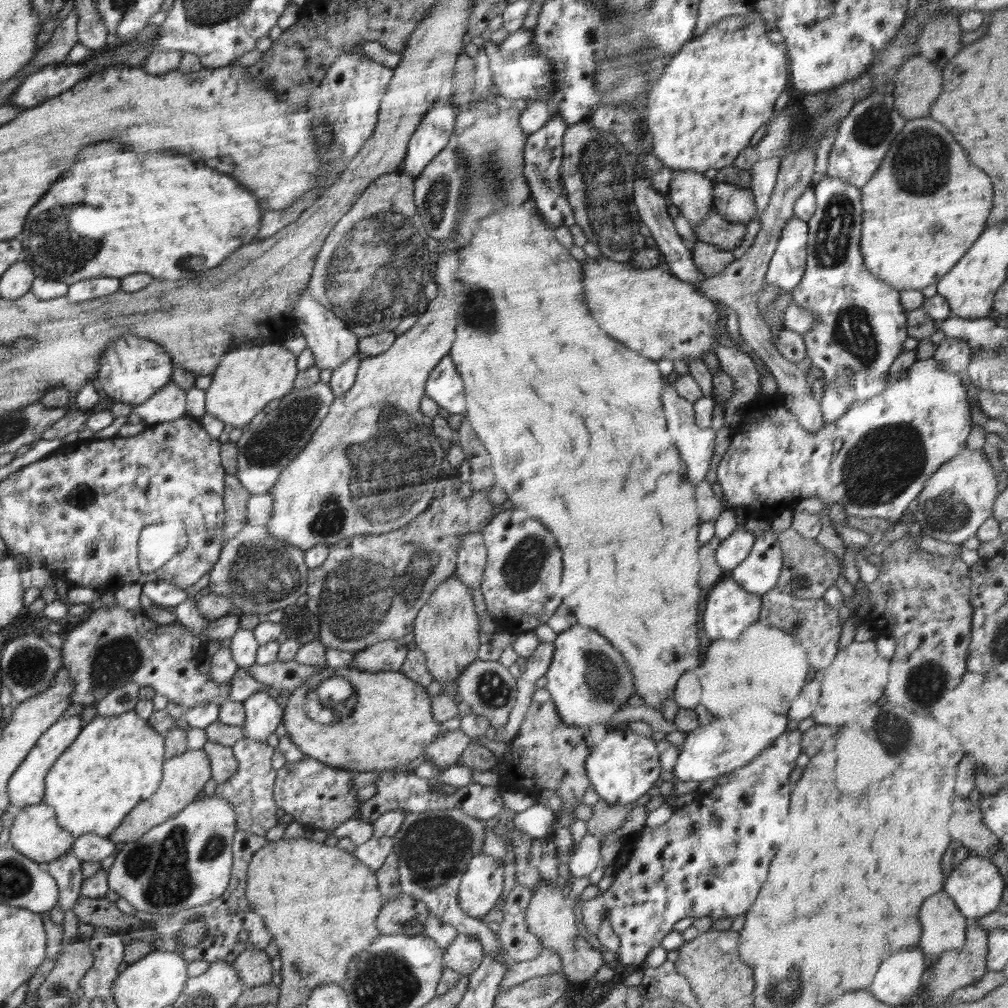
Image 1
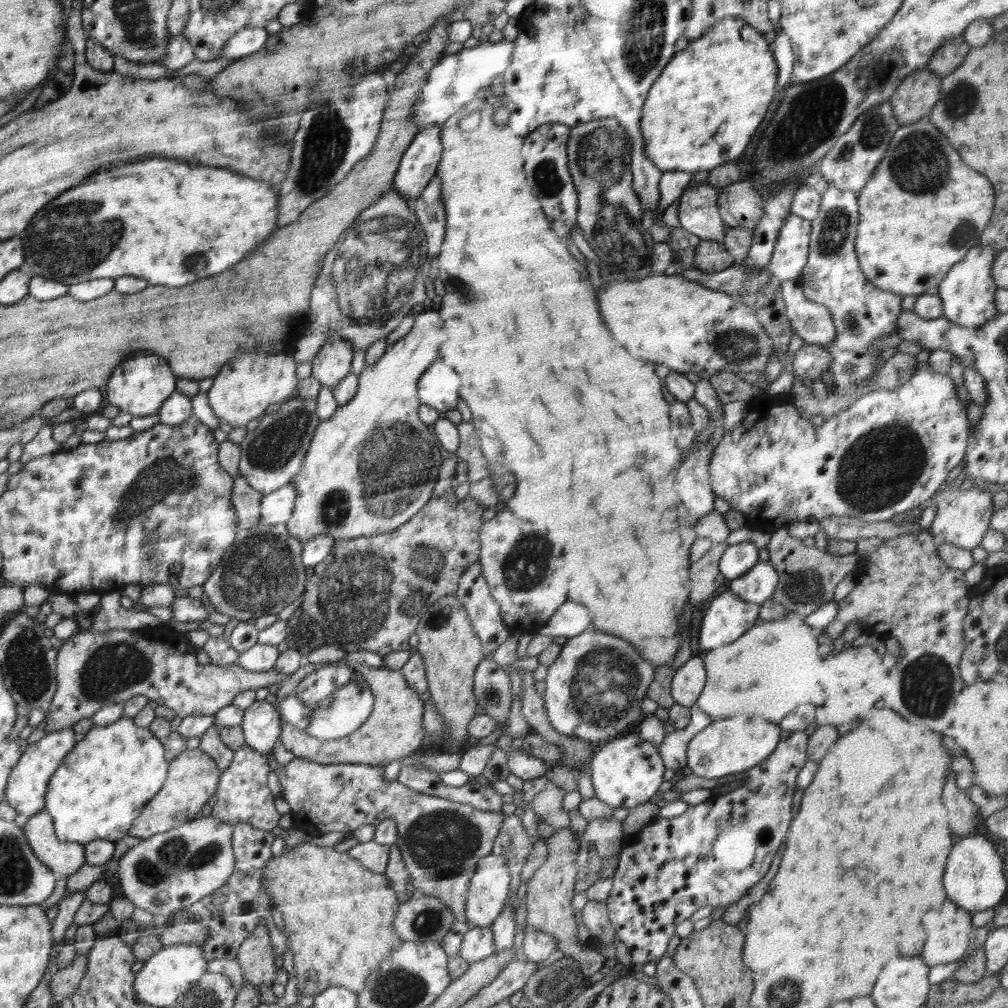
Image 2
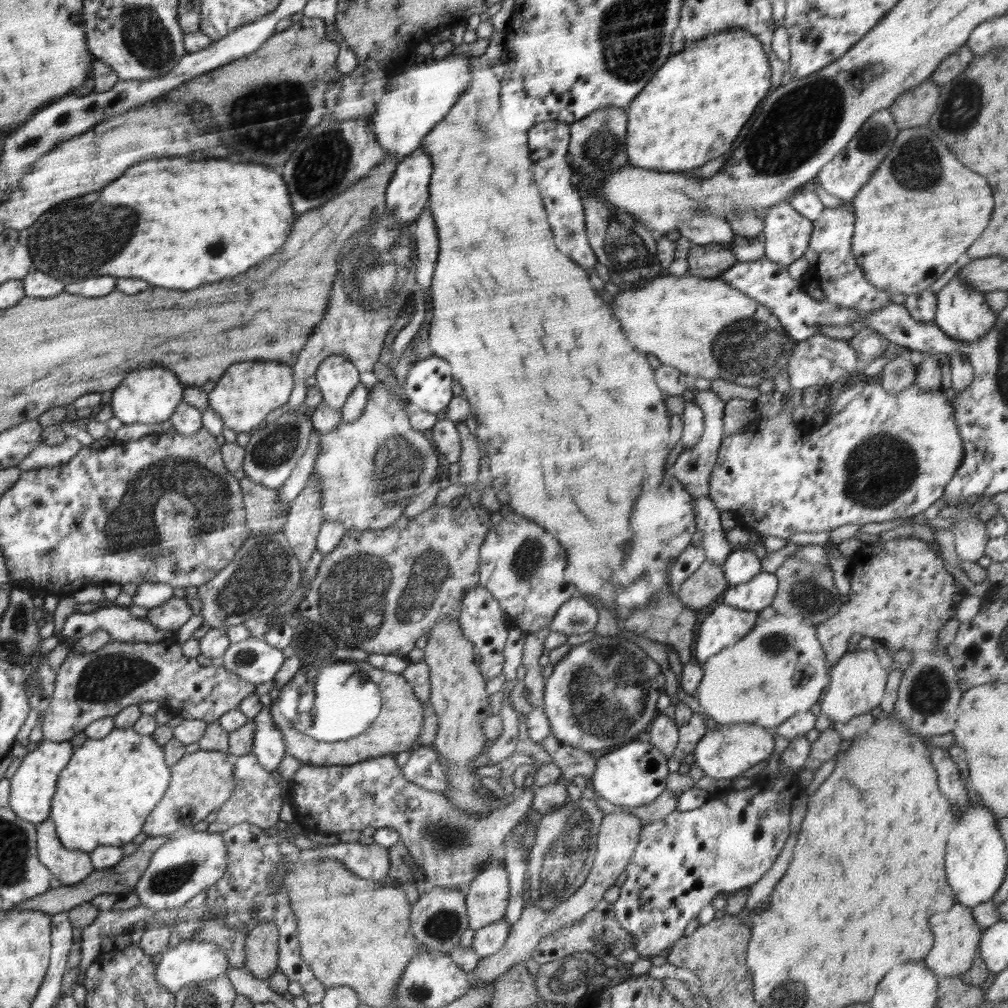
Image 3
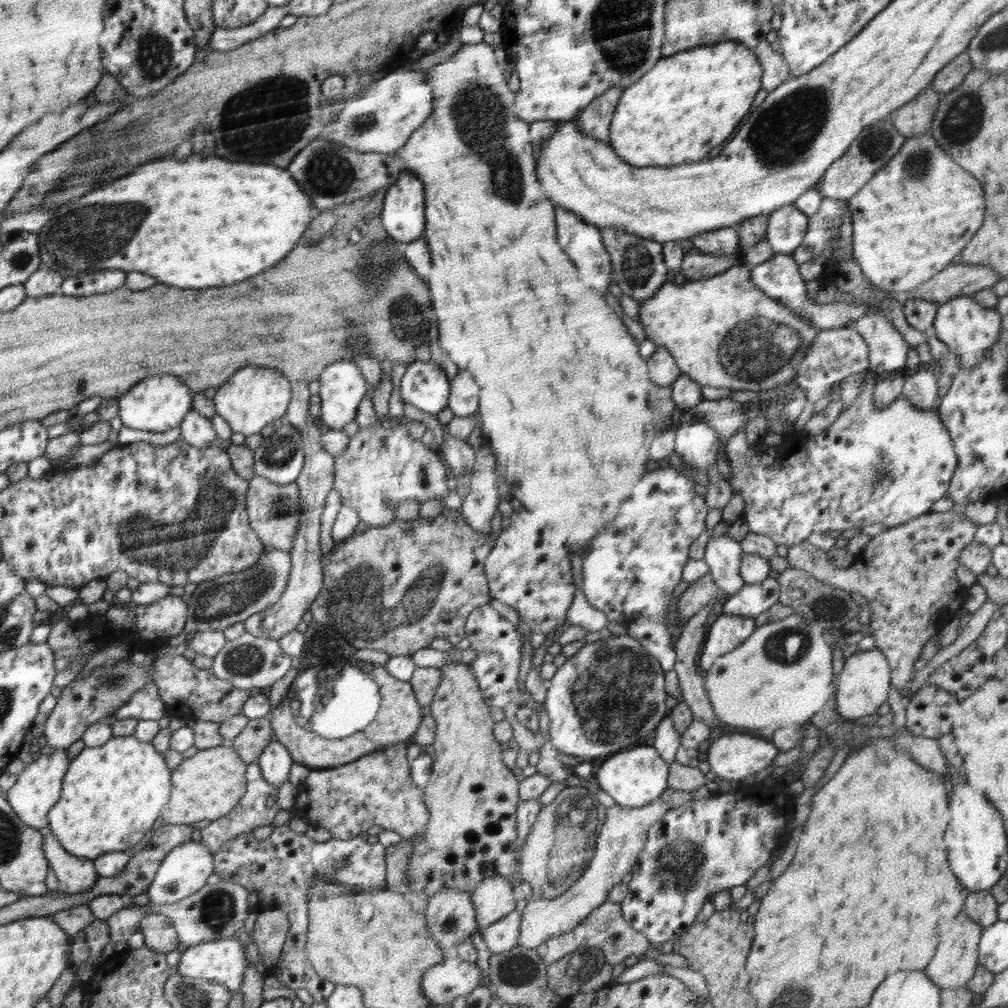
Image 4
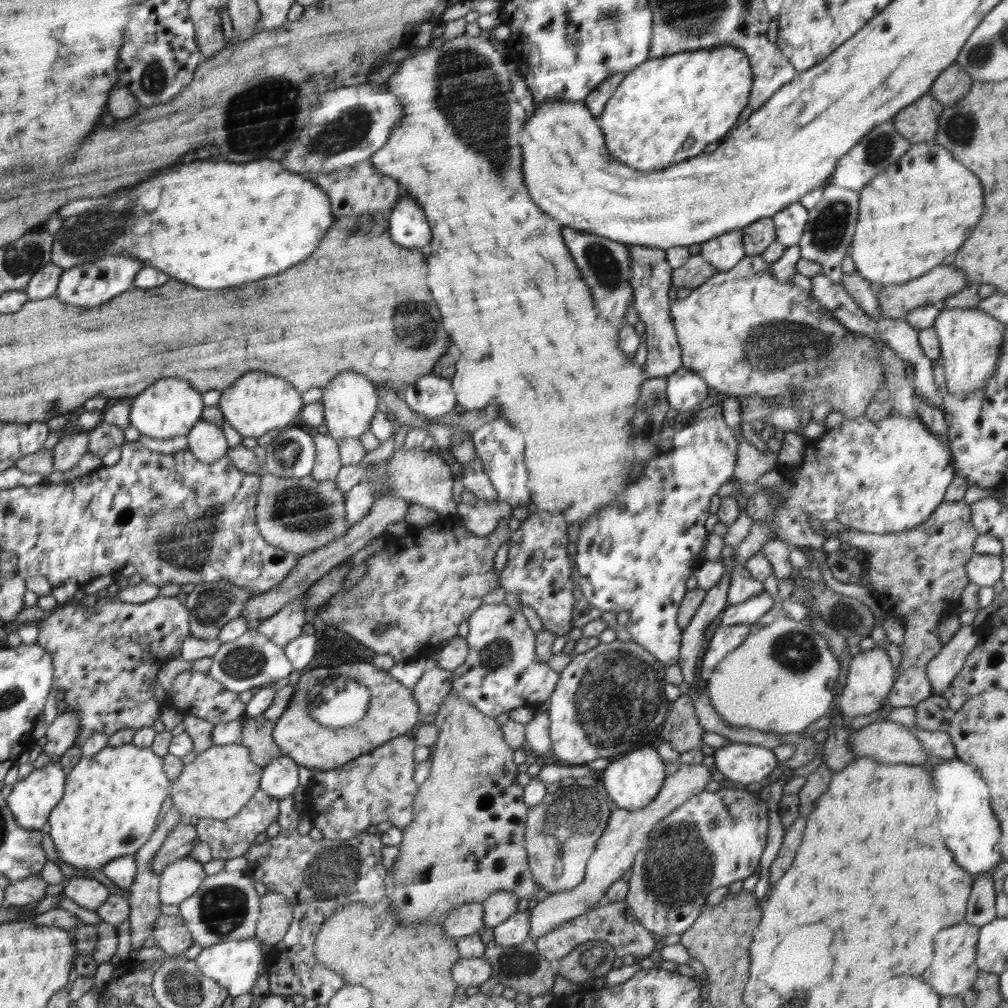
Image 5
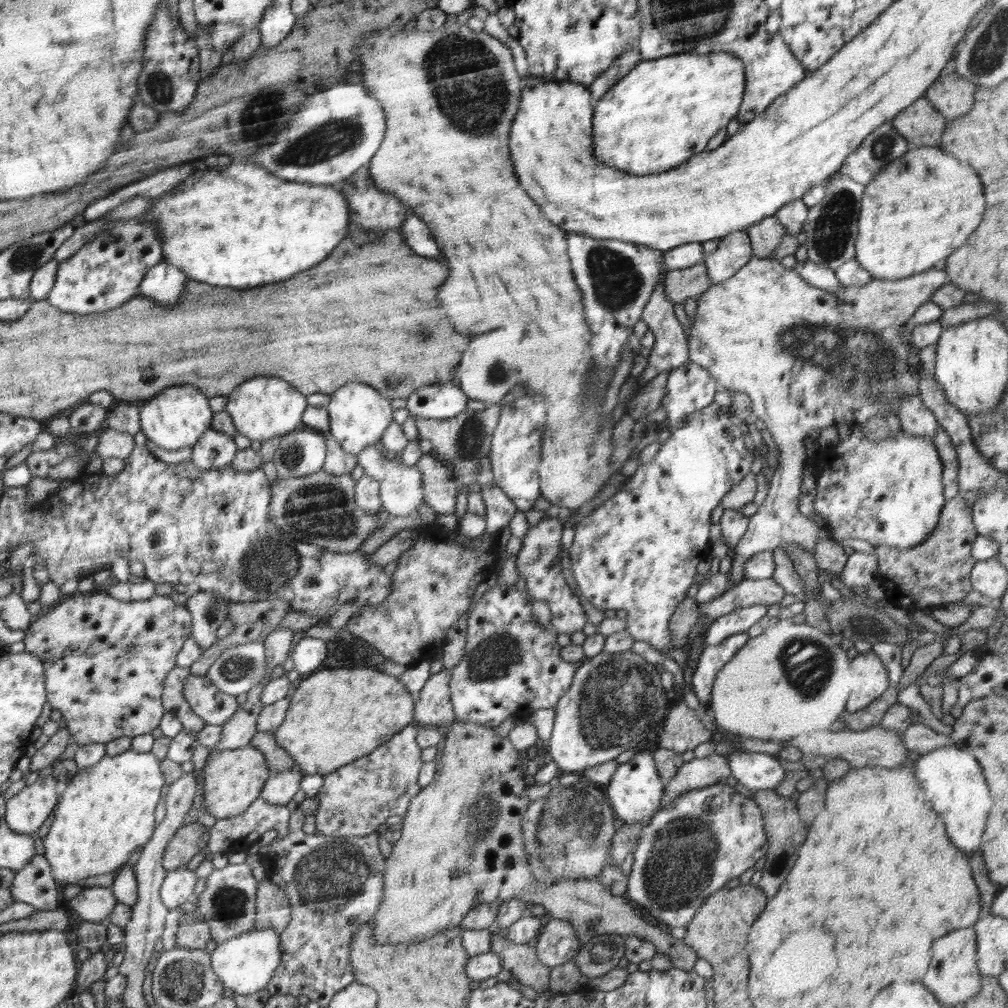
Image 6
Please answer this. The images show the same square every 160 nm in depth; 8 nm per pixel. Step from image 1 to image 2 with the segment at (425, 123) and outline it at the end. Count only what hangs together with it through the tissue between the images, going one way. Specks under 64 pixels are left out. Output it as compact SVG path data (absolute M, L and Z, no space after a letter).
M430 125L418 131L402 155L400 166L394 177L394 189L408 202L414 203L414 200L420 196L421 190L424 190L430 179L437 174L443 151L440 131L440 125Z

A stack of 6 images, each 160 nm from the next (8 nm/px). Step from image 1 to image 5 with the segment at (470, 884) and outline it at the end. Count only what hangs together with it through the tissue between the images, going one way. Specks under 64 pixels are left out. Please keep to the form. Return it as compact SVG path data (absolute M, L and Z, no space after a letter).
M498 891L481 902L484 908L484 928L496 928L518 912L519 896L513 892Z

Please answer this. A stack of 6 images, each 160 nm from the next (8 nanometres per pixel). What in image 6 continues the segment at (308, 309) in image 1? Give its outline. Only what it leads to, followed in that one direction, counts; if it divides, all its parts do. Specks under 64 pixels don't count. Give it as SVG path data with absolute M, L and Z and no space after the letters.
M360 381L348 382L346 386L330 393L329 403L325 406L329 412L328 435L333 437L344 452L358 456L368 446L374 446L384 436L393 421L391 399L384 397L375 388Z

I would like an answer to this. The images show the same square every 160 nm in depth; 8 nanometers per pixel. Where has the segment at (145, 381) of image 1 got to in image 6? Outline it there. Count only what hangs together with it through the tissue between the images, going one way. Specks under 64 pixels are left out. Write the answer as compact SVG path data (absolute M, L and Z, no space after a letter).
M180 384L164 390L159 396L145 400L140 407L140 431L158 448L180 450L190 446L192 449L200 442L203 434L211 429L212 418L212 410L203 391L190 384Z

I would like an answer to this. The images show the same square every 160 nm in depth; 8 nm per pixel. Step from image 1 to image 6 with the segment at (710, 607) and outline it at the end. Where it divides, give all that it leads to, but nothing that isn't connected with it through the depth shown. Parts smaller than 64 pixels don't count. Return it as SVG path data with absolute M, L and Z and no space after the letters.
M743 632L733 634L731 637L721 640L718 644L704 647L697 669L692 677L693 691L704 708L710 704L711 690L716 675L736 652L748 642L748 639L748 633Z

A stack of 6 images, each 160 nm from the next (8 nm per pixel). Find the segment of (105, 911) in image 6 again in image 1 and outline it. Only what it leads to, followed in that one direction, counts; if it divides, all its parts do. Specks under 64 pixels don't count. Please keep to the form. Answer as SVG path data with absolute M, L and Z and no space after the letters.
M46 803L27 806L27 808L15 811L15 818L9 827L9 843L14 850L27 856L37 863L48 864L58 857L63 857L72 850L76 836L59 825L55 807Z

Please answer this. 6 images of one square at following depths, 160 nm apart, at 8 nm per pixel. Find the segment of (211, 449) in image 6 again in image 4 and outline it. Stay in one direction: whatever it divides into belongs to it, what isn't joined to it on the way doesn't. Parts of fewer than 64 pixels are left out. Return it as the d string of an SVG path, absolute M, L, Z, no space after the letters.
M195 410L187 414L179 428L181 439L190 446L210 448L212 444L218 444L218 448L221 448L223 441L216 437L211 420L207 416L198 414Z

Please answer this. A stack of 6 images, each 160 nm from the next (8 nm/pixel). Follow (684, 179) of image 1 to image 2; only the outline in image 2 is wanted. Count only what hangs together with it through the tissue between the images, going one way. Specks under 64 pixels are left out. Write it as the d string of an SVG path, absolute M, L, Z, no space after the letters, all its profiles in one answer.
M708 182L685 187L679 197L680 228L700 239L720 240L727 231L717 205L718 188Z

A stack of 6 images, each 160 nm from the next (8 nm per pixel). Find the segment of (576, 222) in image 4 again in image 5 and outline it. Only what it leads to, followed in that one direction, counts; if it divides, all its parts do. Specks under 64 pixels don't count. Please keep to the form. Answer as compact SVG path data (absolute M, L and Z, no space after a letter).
M570 227L562 228L562 236L564 236L565 245L568 246L582 278L588 282L592 296L596 300L598 316L606 318L615 329L620 330L622 323L626 321L626 310L633 302L630 279L631 258L629 258L627 245Z

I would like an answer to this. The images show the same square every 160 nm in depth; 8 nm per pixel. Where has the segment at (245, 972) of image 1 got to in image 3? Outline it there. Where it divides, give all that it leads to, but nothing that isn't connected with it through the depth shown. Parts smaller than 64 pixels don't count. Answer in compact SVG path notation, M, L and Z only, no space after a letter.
M265 921L258 924L248 933L246 938L245 968L258 980L267 981L279 968L279 926L274 922Z

